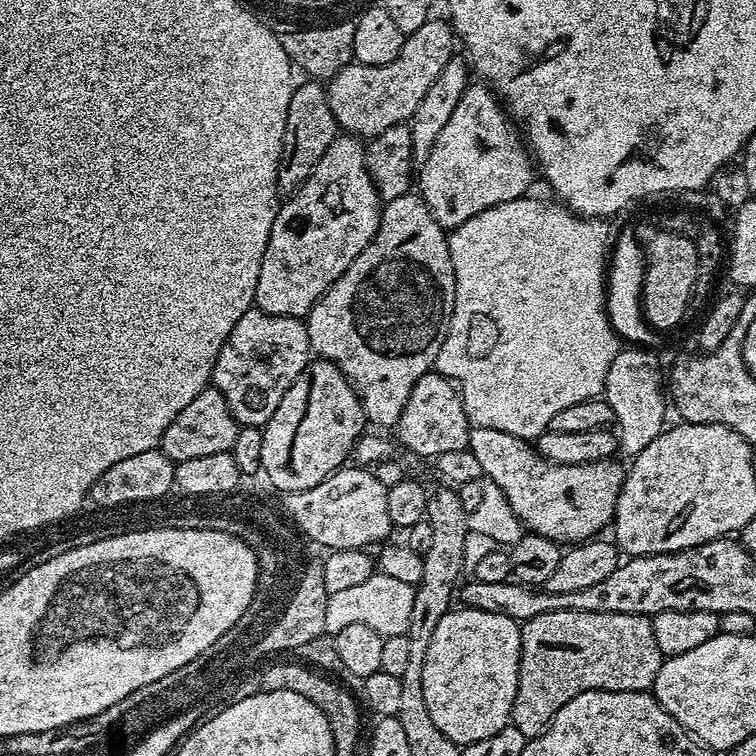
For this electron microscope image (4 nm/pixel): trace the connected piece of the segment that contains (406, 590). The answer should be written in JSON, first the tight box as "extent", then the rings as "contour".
{"extent":[324,574,415,637],"contour":[[[374,574],[358,586],[349,586],[347,590],[341,590],[339,594],[327,597],[324,631],[335,634],[346,626],[357,624],[370,626],[370,630],[378,630],[378,634],[383,637],[405,635],[410,626],[410,606],[414,606],[415,593],[413,585],[398,578]]]}

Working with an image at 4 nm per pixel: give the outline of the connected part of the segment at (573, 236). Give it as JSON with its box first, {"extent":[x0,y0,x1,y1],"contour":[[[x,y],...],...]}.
{"extent":[434,194,622,438],"contour":[[[525,194],[518,200],[490,206],[490,210],[482,210],[482,214],[474,214],[474,218],[462,222],[462,226],[451,229],[448,249],[454,262],[456,279],[454,310],[448,333],[442,342],[442,350],[438,350],[434,365],[435,371],[441,376],[447,376],[459,388],[469,425],[490,430],[506,430],[506,434],[525,438],[535,438],[549,431],[550,418],[554,418],[558,410],[566,410],[566,406],[574,406],[574,402],[597,399],[603,393],[607,370],[622,349],[622,340],[608,321],[605,304],[606,269],[610,263],[614,232],[604,225],[607,223],[603,219],[581,216],[560,202],[539,204],[530,197],[531,195]]]}

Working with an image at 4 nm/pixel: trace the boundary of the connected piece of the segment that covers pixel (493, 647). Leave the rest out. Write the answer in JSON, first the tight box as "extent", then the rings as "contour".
{"extent":[422,606,520,746],"contour":[[[456,606],[444,615],[442,622],[438,622],[434,638],[430,638],[422,666],[422,698],[426,698],[426,710],[430,710],[434,726],[438,726],[446,738],[461,746],[473,744],[509,727],[519,673],[520,624],[506,614]]]}

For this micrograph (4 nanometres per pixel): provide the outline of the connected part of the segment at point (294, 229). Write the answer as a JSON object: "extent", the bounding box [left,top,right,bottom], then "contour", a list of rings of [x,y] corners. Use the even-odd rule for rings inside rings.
{"extent":[255,134,382,317],"contour":[[[351,134],[337,135],[336,141],[330,146],[330,150],[326,150],[326,154],[322,154],[322,158],[318,158],[318,166],[314,166],[314,170],[310,170],[310,178],[306,178],[306,182],[302,182],[302,186],[281,203],[280,209],[276,211],[274,226],[270,226],[270,242],[266,242],[266,254],[262,254],[262,270],[258,270],[255,307],[261,308],[266,314],[274,314],[275,316],[307,317],[310,309],[318,303],[322,294],[326,294],[329,286],[338,278],[342,278],[342,274],[346,274],[350,262],[354,262],[354,258],[358,258],[358,254],[362,254],[362,250],[366,250],[366,246],[374,238],[374,234],[380,225],[382,201],[376,189],[376,183],[370,178],[370,170],[366,166],[364,150],[365,145],[357,137]]]}

